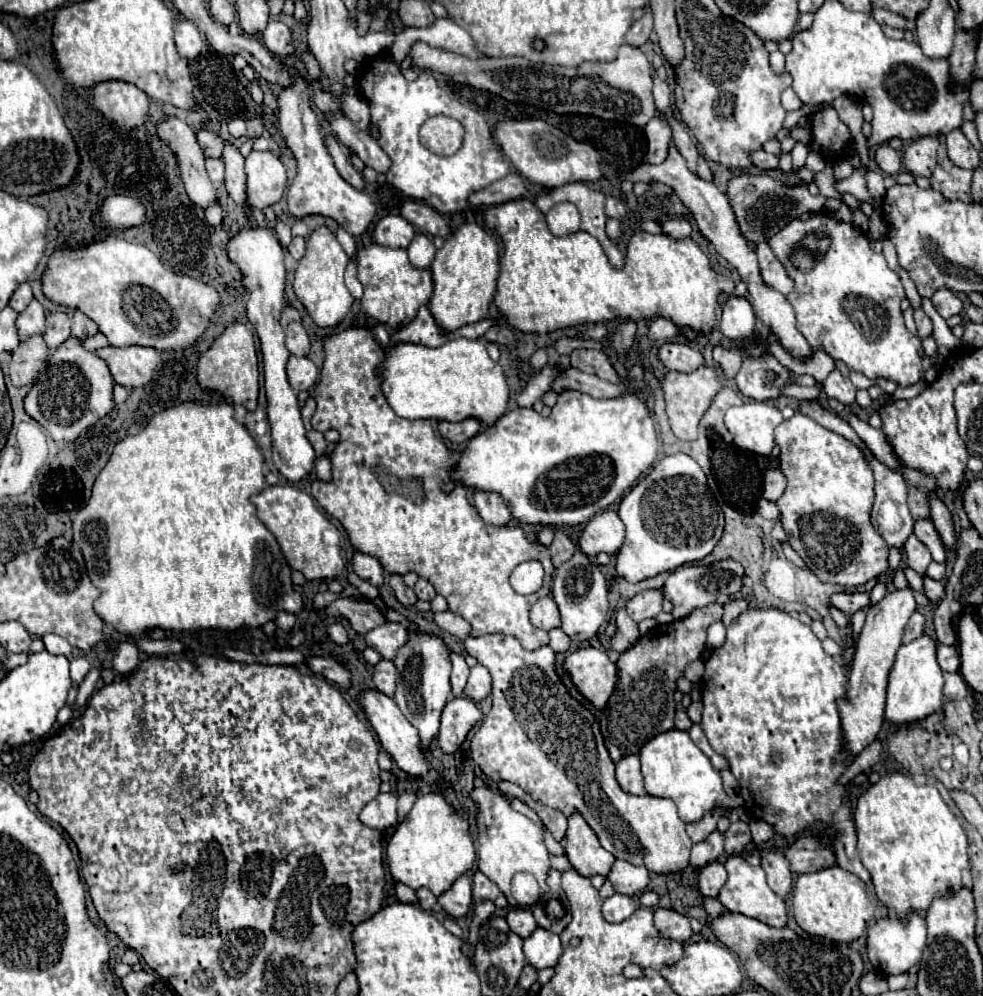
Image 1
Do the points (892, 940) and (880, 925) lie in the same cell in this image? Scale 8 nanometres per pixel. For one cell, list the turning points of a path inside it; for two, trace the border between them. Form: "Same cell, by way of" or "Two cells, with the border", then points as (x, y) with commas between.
Same cell, by way of (889, 930)

